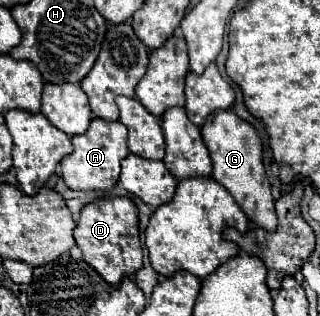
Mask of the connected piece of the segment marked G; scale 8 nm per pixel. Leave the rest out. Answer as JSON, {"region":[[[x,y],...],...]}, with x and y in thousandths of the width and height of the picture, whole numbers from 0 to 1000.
{"region":[[[722,342],[653,361],[641,380],[641,405],[628,399],[628,418],[641,456],[659,468],[666,506],[659,557],[728,614],[728,627],[759,658],[778,696],[791,696],[803,715],[828,728],[853,728],[866,715],[866,684],[853,658],[847,582],[822,532],[822,449],[809,418],[772,380],[747,373]]]}

